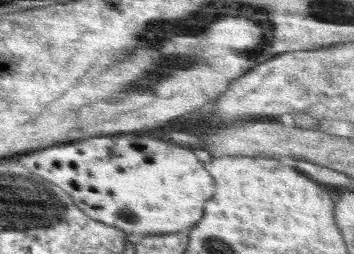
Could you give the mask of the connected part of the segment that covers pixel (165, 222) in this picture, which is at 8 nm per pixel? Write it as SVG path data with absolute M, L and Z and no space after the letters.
M140 135L92 137L76 141L72 145L57 144L52 148L29 152L16 161L34 171L34 175L40 175L46 181L52 181L58 187L62 187L62 190L72 197L74 204L91 219L129 234L151 236L190 229L196 221L200 221L204 203L214 195L212 177L204 169L202 161L188 147L178 147L174 143L166 143L156 137L140 137Z

